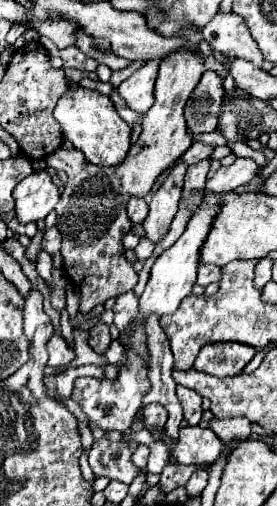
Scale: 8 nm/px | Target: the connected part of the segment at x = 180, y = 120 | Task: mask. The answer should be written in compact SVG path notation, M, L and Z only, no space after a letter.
M188 49L170 53L160 61L156 79L156 103L142 117L142 133L136 145L130 147L122 165L98 167L84 159L78 149L58 149L46 157L46 165L60 169L68 175L66 189L56 205L58 223L62 233L62 259L64 271L74 285L80 289L80 309L88 313L92 307L104 303L108 297L116 297L128 289L134 289L138 275L132 265L124 259L122 237L130 231L130 219L126 215L128 197L146 197L158 175L176 165L180 155L192 145L184 119L184 105L200 77L204 73L204 59Z

